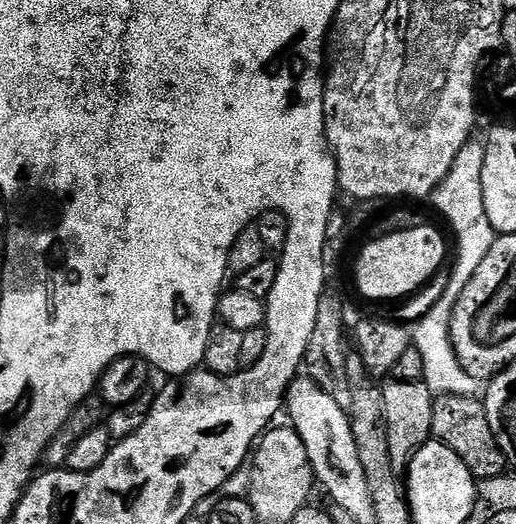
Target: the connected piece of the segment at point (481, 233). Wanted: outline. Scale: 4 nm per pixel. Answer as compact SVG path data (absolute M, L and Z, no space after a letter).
M469 141L463 149L458 153L458 157L454 161L454 165L450 169L450 173L446 173L446 177L439 183L436 190L430 196L430 202L448 218L448 223L452 226L452 231L456 234L456 247L454 243L454 255L456 251L456 264L452 267L452 276L448 279L448 284L444 287L444 292L436 299L436 304L417 321L416 327L411 328L412 341L414 349L422 357L422 365L426 373L426 385L430 385L433 396L442 395L470 395L477 394L478 380L470 377L470 373L466 373L466 369L462 369L462 365L456 356L456 350L452 344L452 318L454 317L454 309L458 305L458 297L462 293L462 289L466 289L466 285L470 285L470 277L474 277L474 269L478 269L478 265L482 265L482 257L486 257L486 253L490 253L492 243L497 239L496 230L490 225L490 221L486 217L486 201L482 193L482 165L486 161L486 153L484 152L484 143L478 141Z

